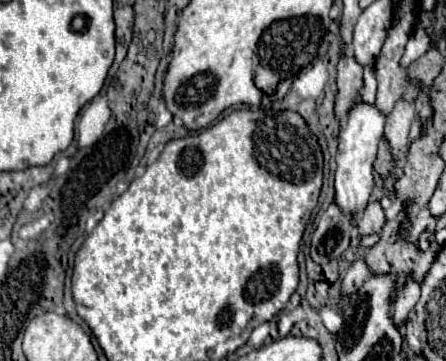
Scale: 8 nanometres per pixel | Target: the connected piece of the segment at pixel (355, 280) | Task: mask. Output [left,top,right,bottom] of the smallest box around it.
[342,260,372,296]

